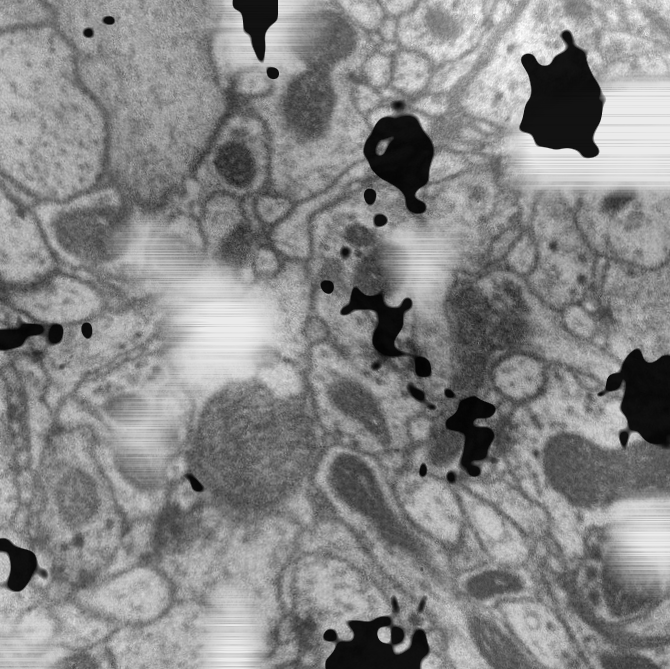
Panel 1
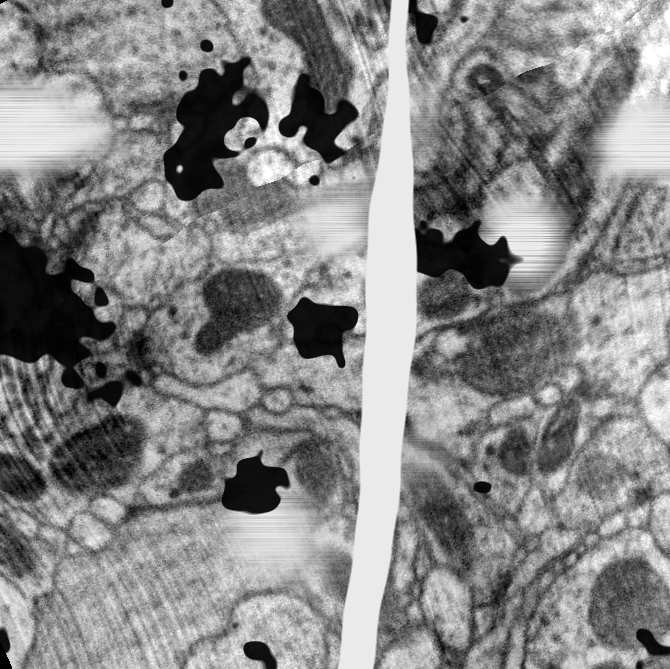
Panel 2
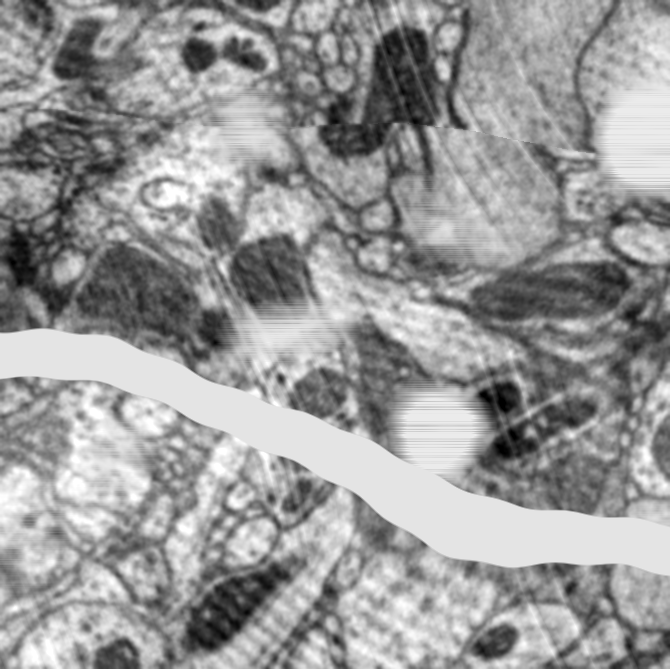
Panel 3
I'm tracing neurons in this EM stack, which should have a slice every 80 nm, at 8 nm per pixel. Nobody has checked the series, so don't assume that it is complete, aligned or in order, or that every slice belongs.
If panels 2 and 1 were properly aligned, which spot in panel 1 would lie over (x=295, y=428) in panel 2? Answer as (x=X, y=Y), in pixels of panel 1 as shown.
(x=234, y=257)

